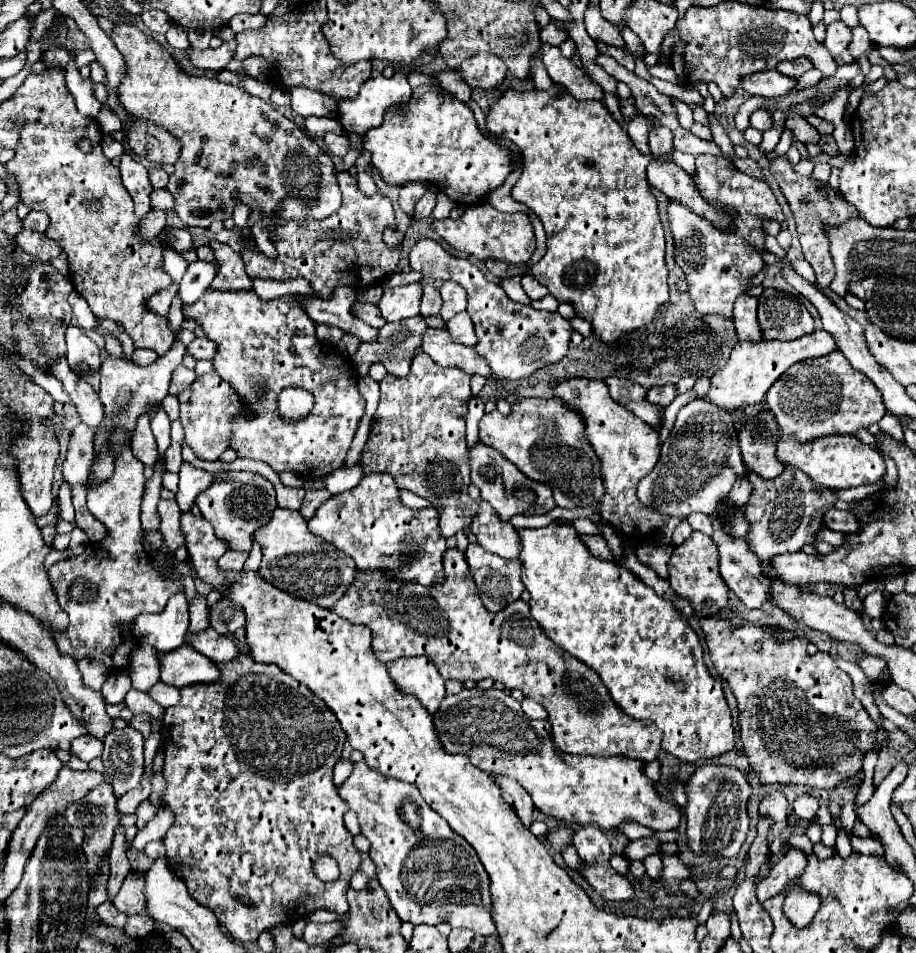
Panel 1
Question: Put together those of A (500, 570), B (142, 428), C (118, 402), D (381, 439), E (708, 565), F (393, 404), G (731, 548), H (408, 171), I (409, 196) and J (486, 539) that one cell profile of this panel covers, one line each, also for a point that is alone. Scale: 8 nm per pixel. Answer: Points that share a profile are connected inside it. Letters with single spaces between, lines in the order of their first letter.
A
B
C
D F
E
G
H
I
J

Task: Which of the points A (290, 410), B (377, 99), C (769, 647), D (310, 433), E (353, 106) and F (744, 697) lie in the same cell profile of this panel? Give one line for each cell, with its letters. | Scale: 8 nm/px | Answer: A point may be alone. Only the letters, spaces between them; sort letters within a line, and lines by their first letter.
A
B E
C F
D

